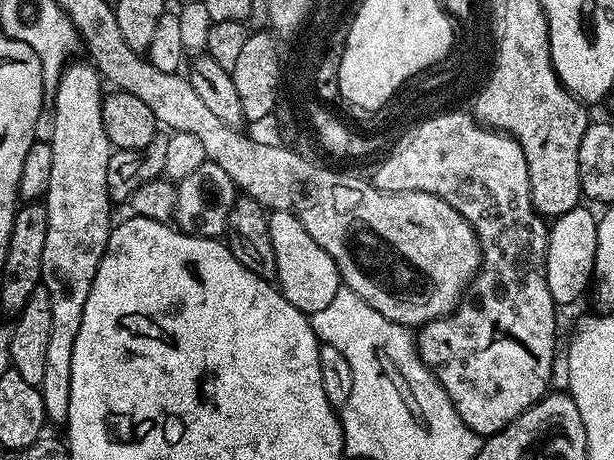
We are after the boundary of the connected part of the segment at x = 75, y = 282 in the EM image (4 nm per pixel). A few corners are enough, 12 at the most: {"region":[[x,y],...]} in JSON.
{"region":[[81,59],[50,97],[54,164],[38,386],[63,426],[82,311],[113,228],[102,78]]}

